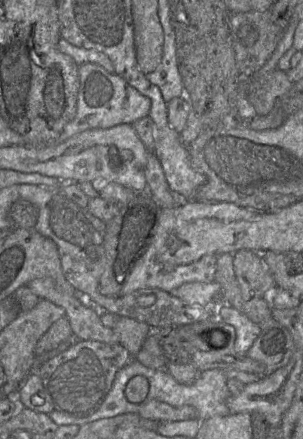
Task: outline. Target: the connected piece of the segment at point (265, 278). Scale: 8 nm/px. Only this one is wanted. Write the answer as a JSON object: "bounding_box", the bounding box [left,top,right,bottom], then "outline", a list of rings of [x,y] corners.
{"bounding_box":[233,250,276,300],"outline":[[[238,250],[233,254],[233,266],[241,294],[245,300],[270,295],[276,284],[260,254],[251,250]]]}

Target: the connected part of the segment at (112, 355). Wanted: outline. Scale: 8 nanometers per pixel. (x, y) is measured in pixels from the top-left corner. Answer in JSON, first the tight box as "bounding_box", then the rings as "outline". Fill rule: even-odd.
{"bounding_box":[38,340,133,417],"outline":[[[79,340],[38,369],[55,410],[84,417],[99,408],[113,385],[116,373],[133,359],[119,343]]]}

